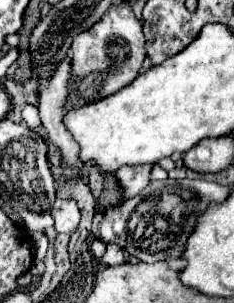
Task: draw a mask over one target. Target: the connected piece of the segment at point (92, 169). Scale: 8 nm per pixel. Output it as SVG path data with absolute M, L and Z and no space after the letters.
M86 163L84 177L88 177L88 187L90 187L92 195L100 197L100 193L102 193L102 181L104 181L104 175L100 173L100 169L96 165L92 165L92 163Z

